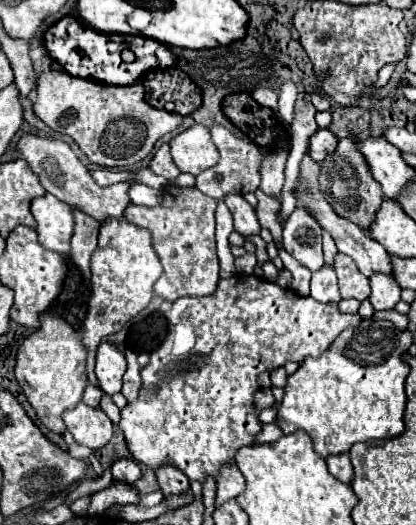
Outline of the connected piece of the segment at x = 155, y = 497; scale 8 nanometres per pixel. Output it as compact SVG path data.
M156 490L156 492L150 492L150 494L142 496L142 498L140 498L140 502L138 502L138 506L150 508L150 506L156 506L156 504L160 504L162 500L164 500L164 494L162 494L162 490Z

